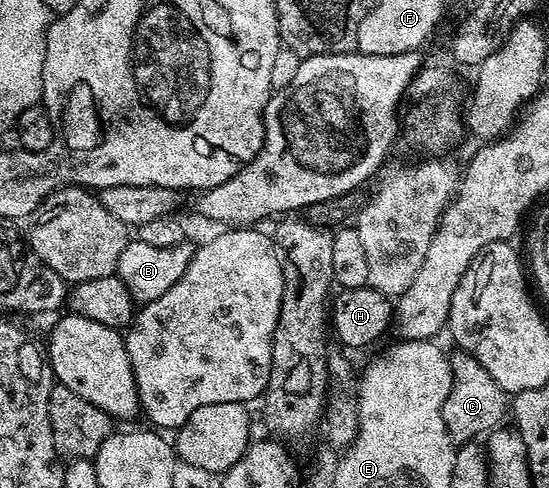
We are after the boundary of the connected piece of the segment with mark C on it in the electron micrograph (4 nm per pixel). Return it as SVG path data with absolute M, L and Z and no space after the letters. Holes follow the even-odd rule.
M455 350L450 353L453 382L449 390L449 398L445 398L443 417L445 430L456 445L466 444L479 438L479 435L490 433L504 423L503 415L508 415L509 400L503 388L489 378L489 370L477 362L468 352ZM507 399L507 400L506 400Z

